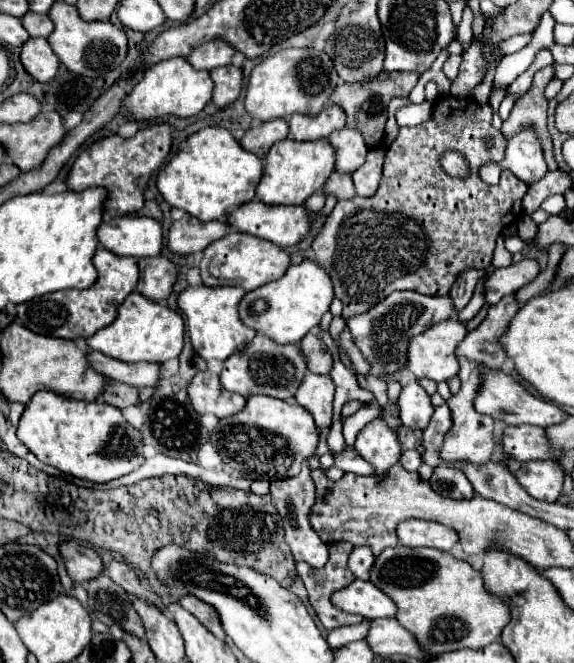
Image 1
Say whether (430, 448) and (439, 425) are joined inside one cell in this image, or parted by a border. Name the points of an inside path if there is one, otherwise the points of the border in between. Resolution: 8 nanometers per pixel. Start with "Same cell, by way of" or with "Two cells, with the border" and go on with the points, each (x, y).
Same cell, by way of (429, 434)

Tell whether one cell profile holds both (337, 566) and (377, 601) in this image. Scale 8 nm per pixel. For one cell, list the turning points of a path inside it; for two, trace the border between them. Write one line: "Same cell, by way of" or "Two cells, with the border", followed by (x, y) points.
Two cells, with the border (356, 579), (354, 582), (351, 582), (350, 586), (335, 592), (331, 600), (341, 610), (358, 614), (364, 619)

